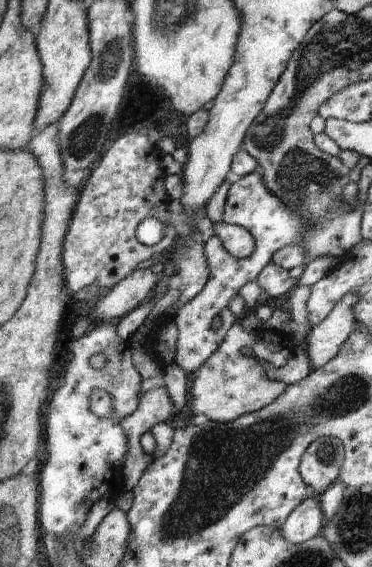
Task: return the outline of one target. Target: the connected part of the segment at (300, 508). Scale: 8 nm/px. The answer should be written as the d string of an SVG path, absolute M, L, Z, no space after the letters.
M316 495L310 496L290 512L281 528L281 534L288 542L302 544L321 534L325 520L319 503Z

